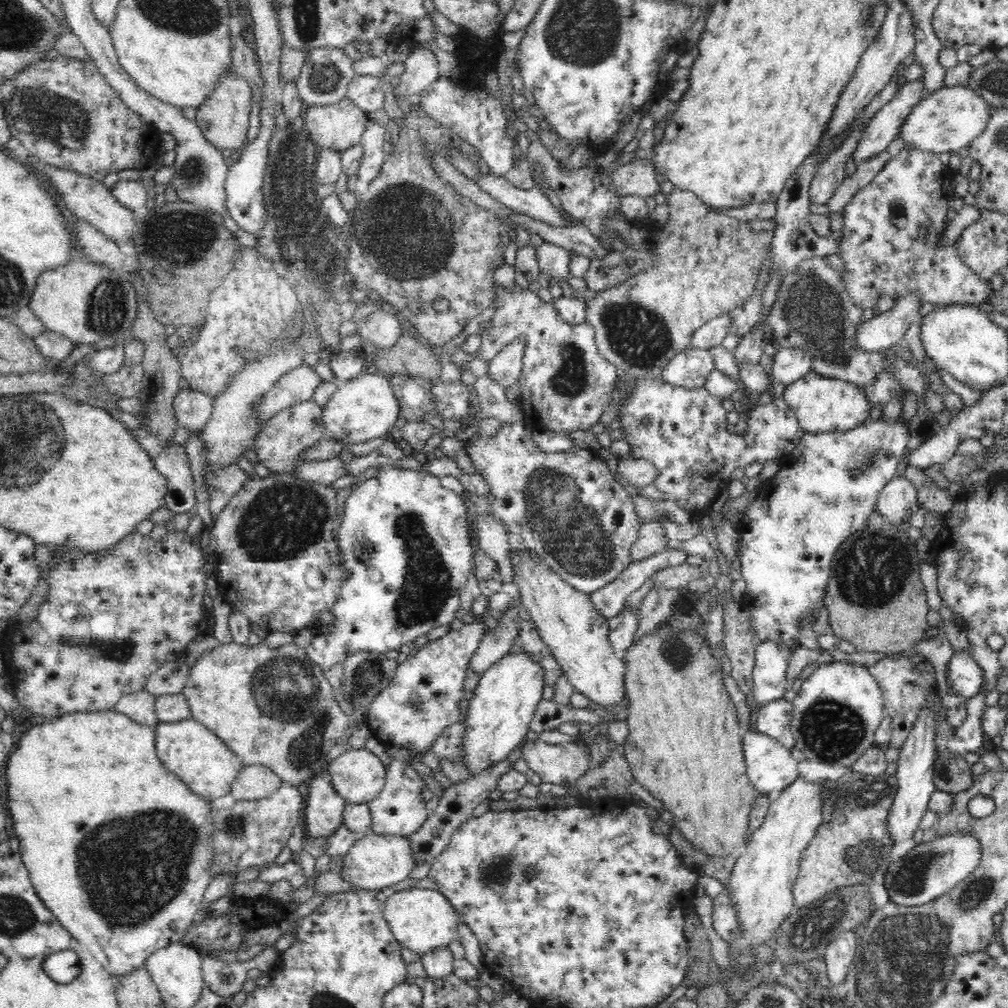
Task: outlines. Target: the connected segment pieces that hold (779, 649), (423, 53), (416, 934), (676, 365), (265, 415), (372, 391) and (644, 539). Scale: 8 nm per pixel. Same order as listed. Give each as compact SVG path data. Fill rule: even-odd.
M765 640L760 642L755 652L755 667L752 678L752 696L757 705L762 706L784 696L786 692L786 670L794 652L801 643L785 643Z
M415 45L412 54L404 55L404 75L394 90L398 98L416 98L440 78L438 58L428 45Z
M409 887L389 894L384 910L384 917L400 944L422 954L458 939L459 916L451 901L440 890L422 887Z
M687 349L677 355L663 372L663 381L684 388L705 388L716 366L708 349Z
M300 366L292 370L292 372L288 372L288 374L279 380L278 384L274 386L271 392L267 394L267 397L264 398L262 404L260 404L260 418L264 419L266 424L272 416L278 414L277 412L279 410L284 410L296 403L312 400L312 396L314 396L316 390L320 388L320 384L322 384L322 378L320 378L320 374L314 370L314 366Z
M361 374L358 378L340 383L324 406L324 423L330 438L345 443L361 443L384 437L401 416L400 401L389 374Z
M652 520L642 524L638 540L630 551L635 561L640 561L662 554L666 550L670 550L670 538L666 534L666 528L660 520Z

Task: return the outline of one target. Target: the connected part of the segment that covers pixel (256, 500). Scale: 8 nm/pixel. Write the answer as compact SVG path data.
M271 473L267 477L252 477L248 480L248 484L242 486L242 492L234 494L234 498L226 506L224 510L218 514L218 518L213 519L213 526L207 537L207 551L218 560L218 588L224 596L224 600L230 604L232 612L242 612L251 623L261 626L268 633L271 632L289 632L296 636L298 630L302 628L314 628L314 616L318 616L320 612L331 612L336 607L340 590L344 586L344 582L350 578L350 572L343 566L342 554L340 554L340 543L338 538L338 524L341 524L341 518L338 518L340 506L338 506L338 492L331 485L325 485L321 482L308 481L296 473Z

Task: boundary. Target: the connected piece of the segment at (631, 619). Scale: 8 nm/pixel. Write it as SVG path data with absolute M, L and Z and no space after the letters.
M626 608L618 616L609 621L609 639L614 645L614 650L622 659L625 650L634 642L634 634L640 624L640 613Z

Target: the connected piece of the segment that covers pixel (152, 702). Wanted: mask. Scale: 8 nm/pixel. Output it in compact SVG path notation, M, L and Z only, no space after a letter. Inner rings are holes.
M144 690L124 695L116 702L114 710L127 714L133 721L144 723L148 726L155 726L159 723L156 714L157 696Z

